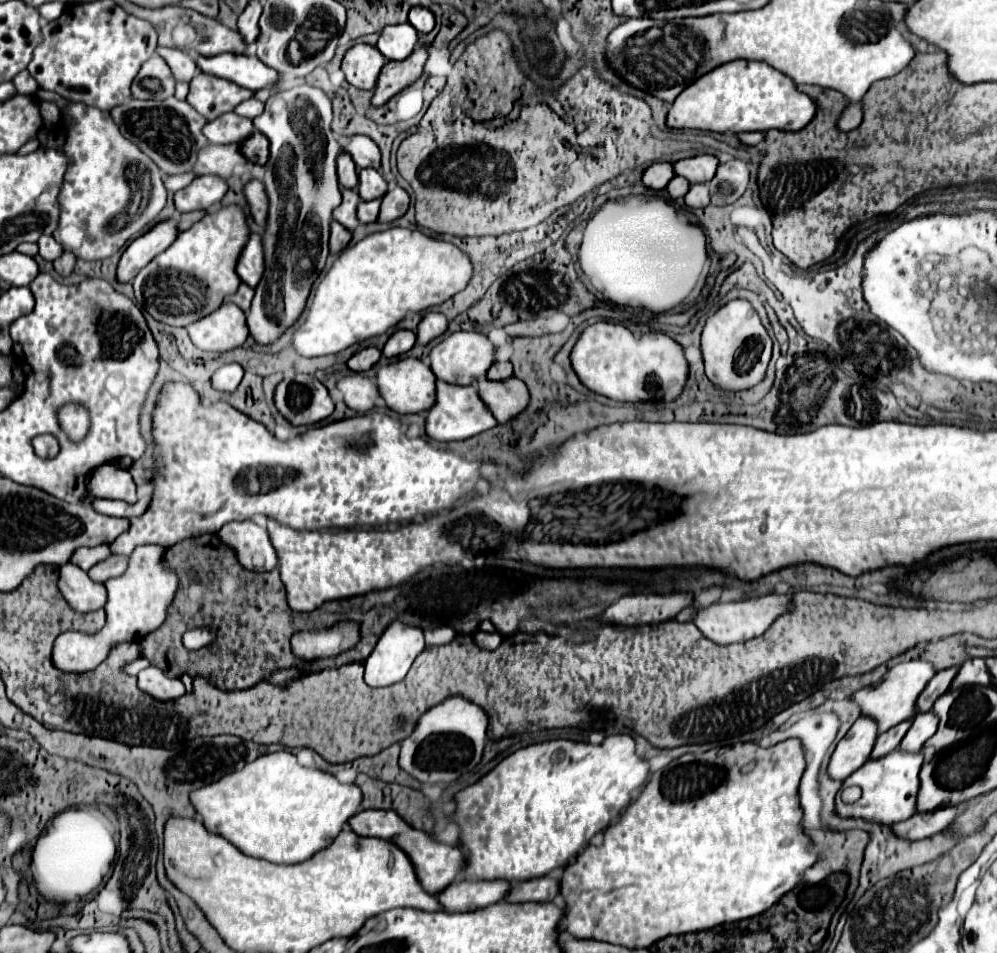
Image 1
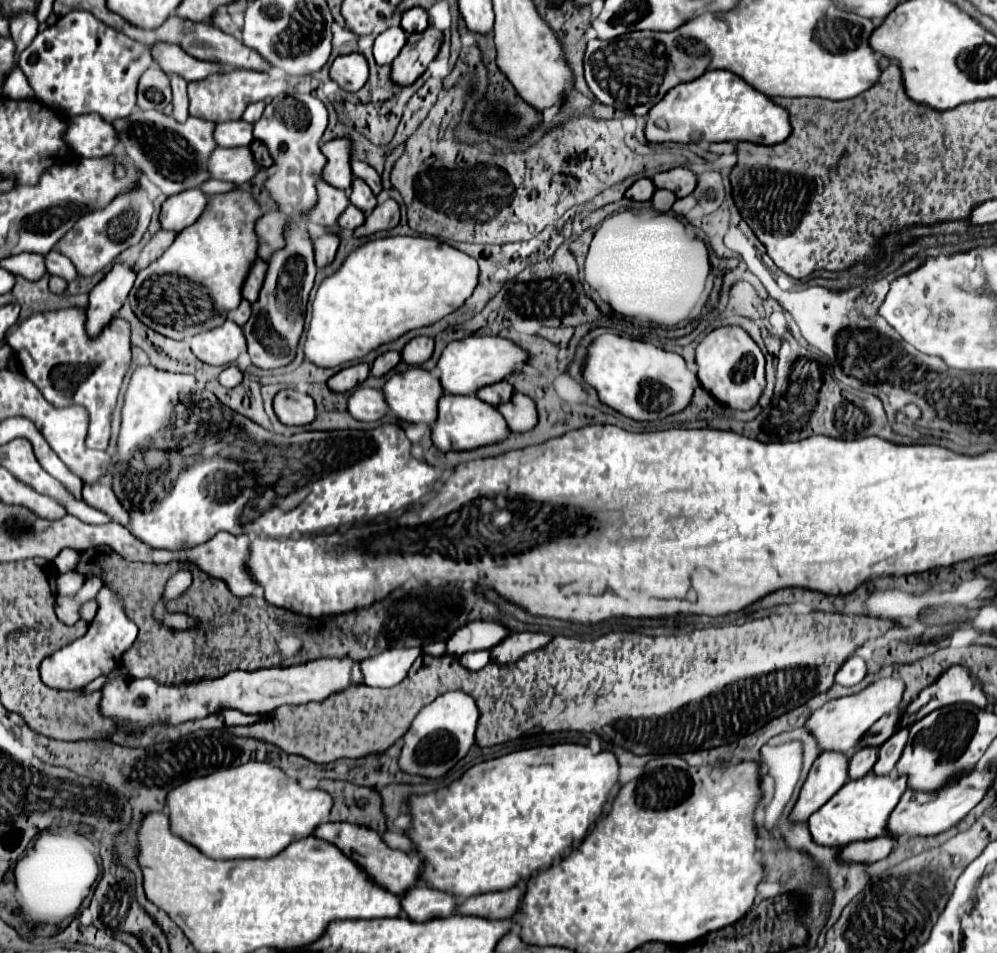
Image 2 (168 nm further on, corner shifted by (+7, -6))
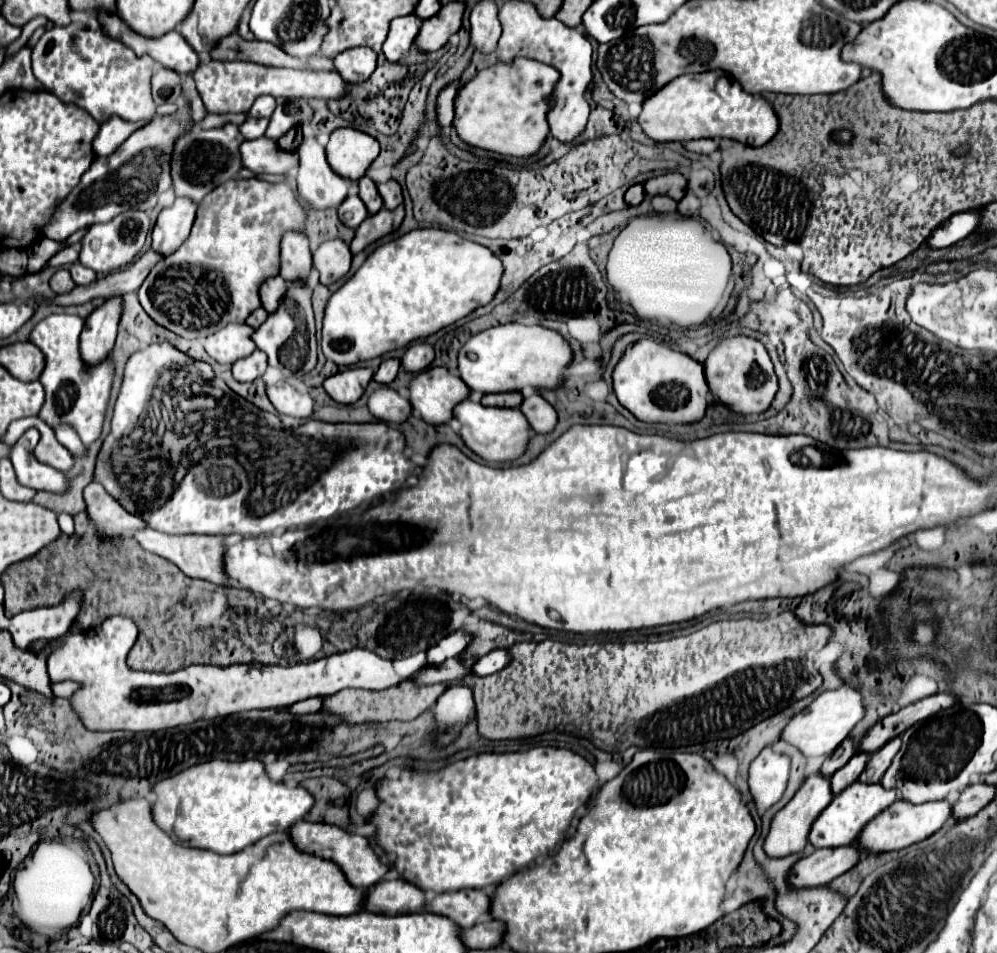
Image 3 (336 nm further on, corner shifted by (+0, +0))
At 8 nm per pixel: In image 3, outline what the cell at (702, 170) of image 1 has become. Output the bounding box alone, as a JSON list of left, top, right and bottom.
[645,172,689,200]

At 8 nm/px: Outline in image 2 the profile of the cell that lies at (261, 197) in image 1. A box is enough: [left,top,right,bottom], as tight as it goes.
[256,210,286,262]

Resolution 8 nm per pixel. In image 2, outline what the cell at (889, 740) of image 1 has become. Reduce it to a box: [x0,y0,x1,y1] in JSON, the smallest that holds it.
[850,748,878,780]

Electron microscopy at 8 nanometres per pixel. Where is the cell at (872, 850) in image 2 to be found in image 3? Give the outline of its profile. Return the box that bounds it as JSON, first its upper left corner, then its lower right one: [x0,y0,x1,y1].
[789,844,865,888]

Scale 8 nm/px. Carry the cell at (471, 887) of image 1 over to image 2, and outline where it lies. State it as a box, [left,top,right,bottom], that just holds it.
[402,884,456,922]

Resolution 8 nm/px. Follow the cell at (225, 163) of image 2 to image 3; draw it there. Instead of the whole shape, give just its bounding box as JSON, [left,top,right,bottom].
[239,136,297,174]

